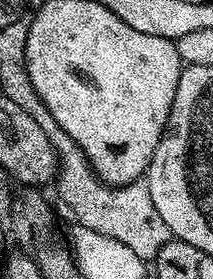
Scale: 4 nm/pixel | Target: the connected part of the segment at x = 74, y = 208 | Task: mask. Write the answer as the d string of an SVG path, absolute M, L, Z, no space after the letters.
M68 135L62 136L58 152L59 199L71 210L72 217L76 219L74 222L80 227L93 229L93 233L113 237L121 241L121 245L129 245L129 249L133 249L133 253L145 261L154 261L157 253L161 253L161 249L173 236L169 225L161 221L161 213L157 213L153 197L149 197L146 178L134 179L126 187L111 187L92 171L85 153Z

